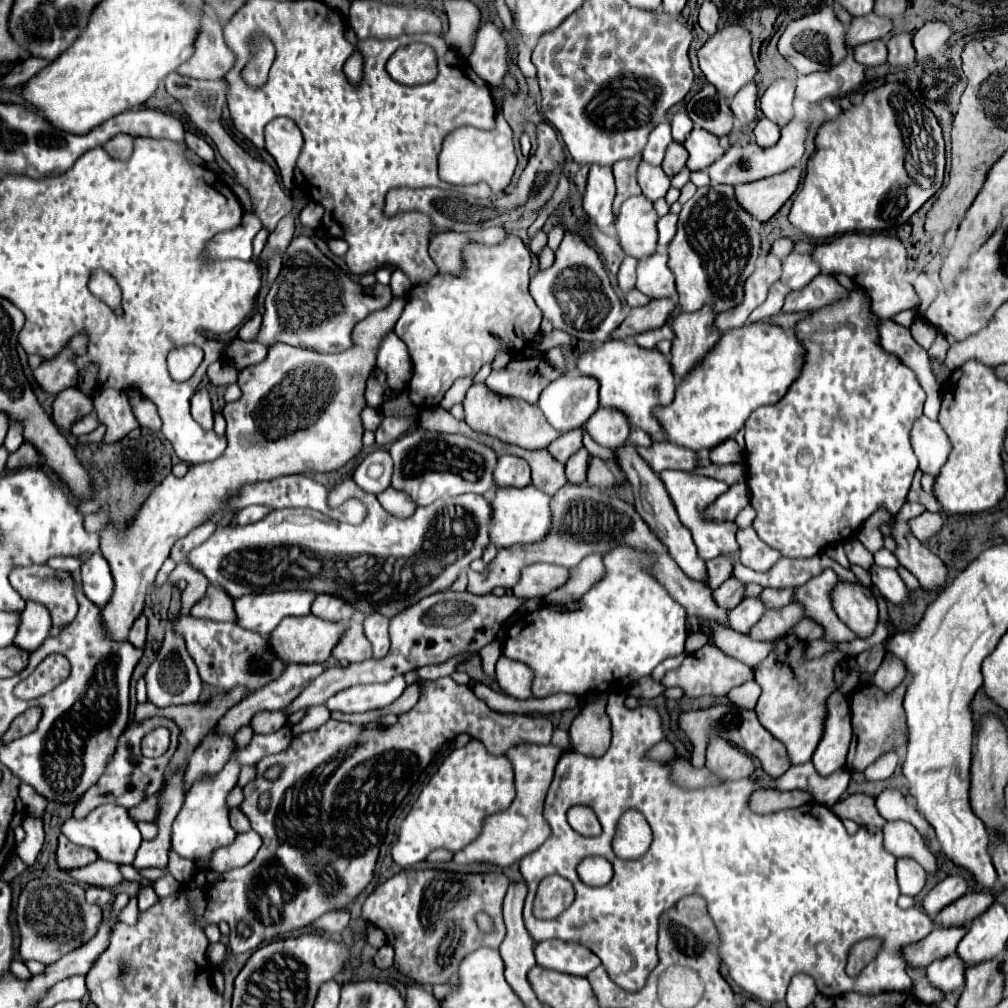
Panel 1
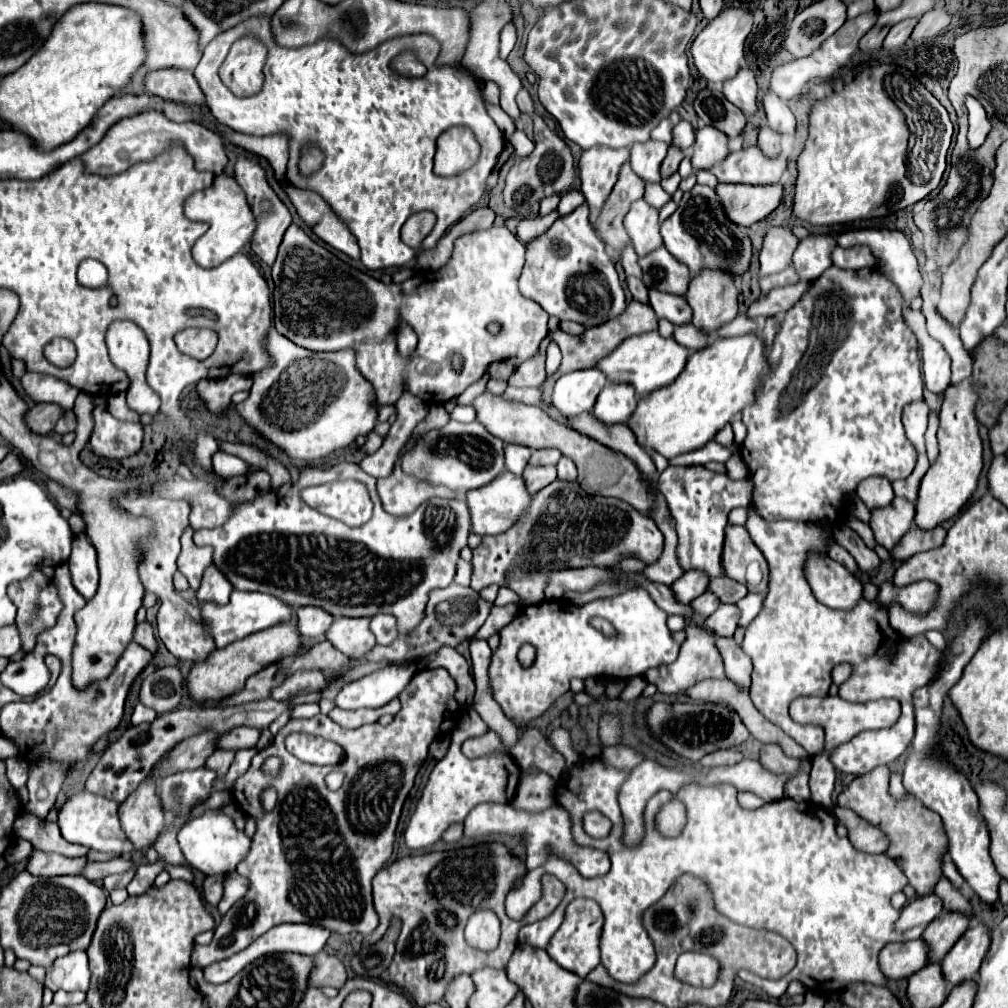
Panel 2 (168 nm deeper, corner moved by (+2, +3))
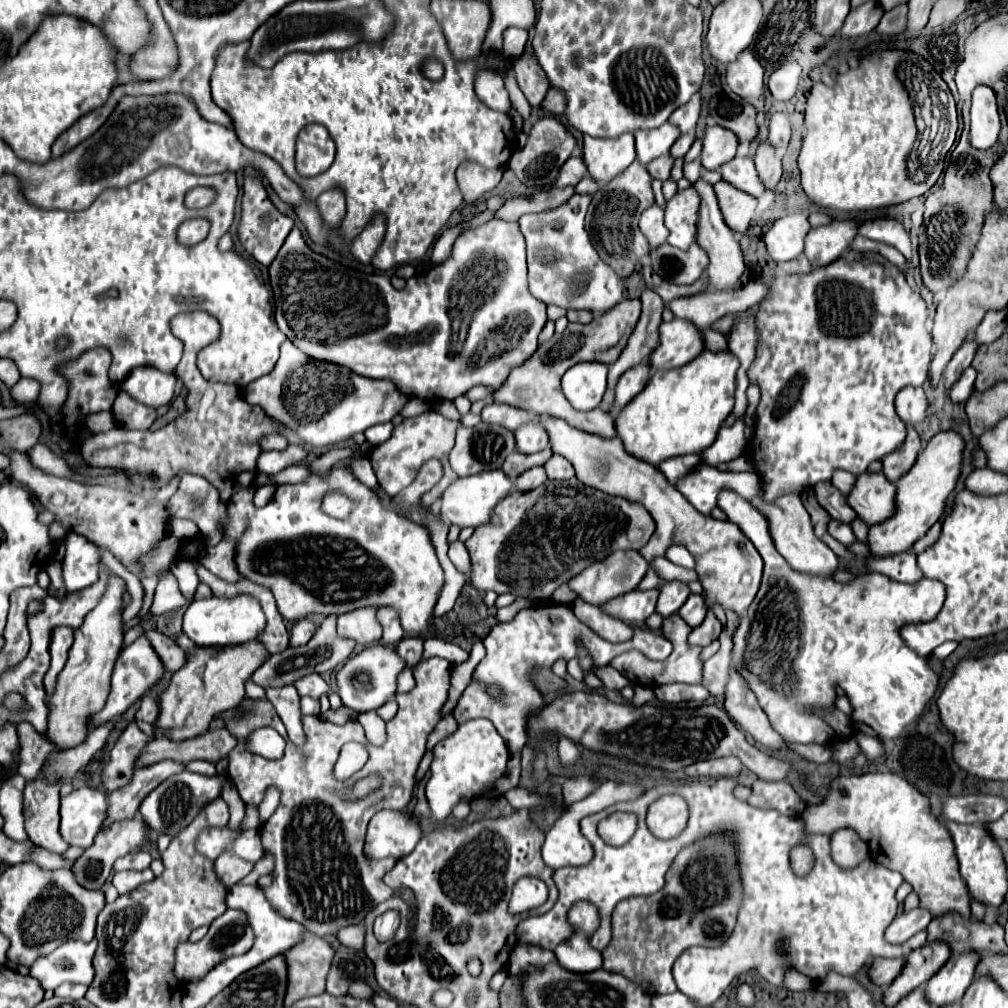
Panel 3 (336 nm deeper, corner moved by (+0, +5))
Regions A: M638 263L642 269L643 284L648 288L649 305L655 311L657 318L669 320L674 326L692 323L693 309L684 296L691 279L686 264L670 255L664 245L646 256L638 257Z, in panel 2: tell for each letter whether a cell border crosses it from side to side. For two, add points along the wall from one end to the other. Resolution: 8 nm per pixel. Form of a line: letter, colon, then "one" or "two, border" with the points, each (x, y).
A: two, border (648, 289), (654, 287), (661, 291), (683, 295)

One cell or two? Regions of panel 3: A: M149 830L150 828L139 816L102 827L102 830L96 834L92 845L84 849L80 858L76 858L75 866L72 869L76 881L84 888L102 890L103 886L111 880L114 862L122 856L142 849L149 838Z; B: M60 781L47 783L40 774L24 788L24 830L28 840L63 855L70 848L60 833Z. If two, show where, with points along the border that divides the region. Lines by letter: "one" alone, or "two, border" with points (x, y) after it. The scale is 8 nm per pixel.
A: one
B: one

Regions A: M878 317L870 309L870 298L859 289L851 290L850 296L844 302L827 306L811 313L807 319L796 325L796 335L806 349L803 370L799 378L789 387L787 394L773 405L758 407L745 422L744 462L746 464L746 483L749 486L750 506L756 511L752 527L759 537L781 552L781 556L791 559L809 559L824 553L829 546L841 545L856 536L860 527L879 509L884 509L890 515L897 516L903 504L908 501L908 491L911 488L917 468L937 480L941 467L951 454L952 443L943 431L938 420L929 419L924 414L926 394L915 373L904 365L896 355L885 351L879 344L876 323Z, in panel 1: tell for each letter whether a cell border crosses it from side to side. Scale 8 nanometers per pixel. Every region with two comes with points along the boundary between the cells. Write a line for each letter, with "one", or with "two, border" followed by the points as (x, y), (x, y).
A: two, border (924, 414), (914, 422), (910, 431), (910, 445), (918, 467)

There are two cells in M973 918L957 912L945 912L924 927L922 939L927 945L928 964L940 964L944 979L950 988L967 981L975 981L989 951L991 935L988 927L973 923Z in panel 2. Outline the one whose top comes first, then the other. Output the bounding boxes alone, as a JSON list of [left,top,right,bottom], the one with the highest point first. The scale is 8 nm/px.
[[922,911,973,964],[940,924,991,988]]

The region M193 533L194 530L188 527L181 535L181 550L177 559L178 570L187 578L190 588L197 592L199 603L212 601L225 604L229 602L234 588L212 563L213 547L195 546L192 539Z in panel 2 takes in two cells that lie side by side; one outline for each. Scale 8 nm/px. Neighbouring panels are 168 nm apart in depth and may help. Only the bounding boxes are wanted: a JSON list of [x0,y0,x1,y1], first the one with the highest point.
[[177,527,214,591],[196,563,233,605]]

